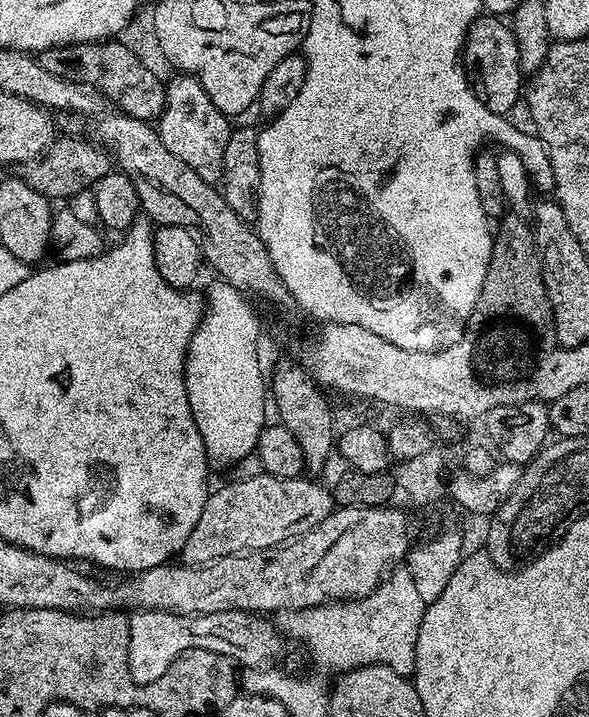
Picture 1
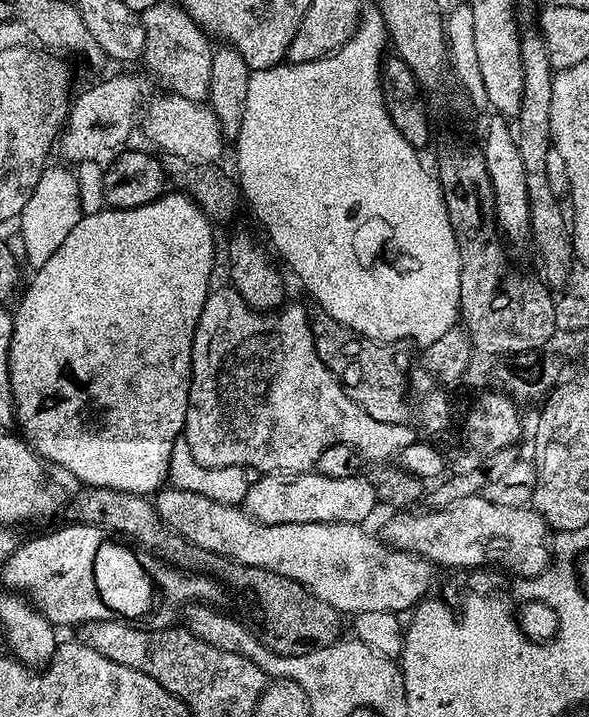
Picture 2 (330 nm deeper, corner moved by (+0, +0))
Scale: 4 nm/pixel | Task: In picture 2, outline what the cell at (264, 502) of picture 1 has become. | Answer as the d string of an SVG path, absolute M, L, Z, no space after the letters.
M314 470L307 472L269 472L253 479L243 502L243 509L263 524L298 522L346 522L363 525L364 519L378 508L374 486L367 475L350 478L326 478Z

